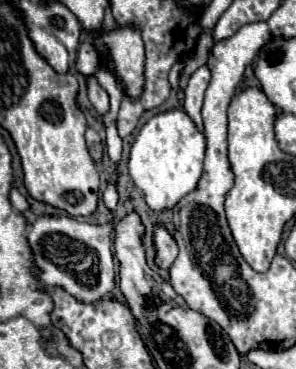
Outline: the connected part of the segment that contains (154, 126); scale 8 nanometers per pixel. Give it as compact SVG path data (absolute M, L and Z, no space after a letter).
M182 108L156 114L142 126L138 138L132 144L128 168L136 188L144 192L144 200L150 210L170 210L182 196L196 188L202 176L204 152L206 136L196 128L192 118Z

